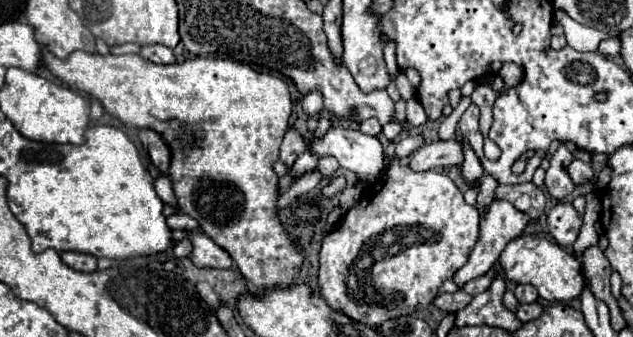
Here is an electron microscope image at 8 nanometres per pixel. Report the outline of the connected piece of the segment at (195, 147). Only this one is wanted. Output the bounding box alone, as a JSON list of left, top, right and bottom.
[42,47,304,293]

